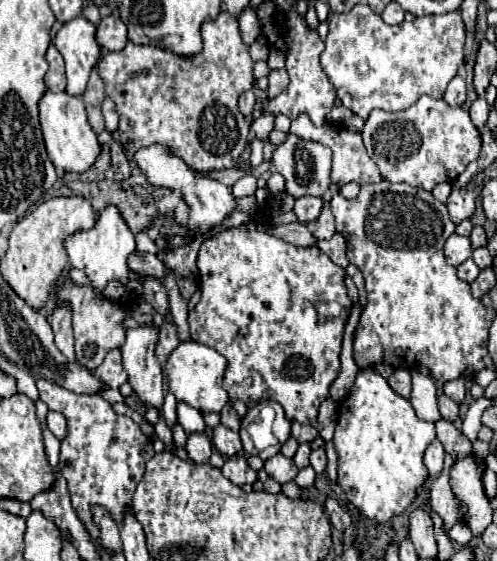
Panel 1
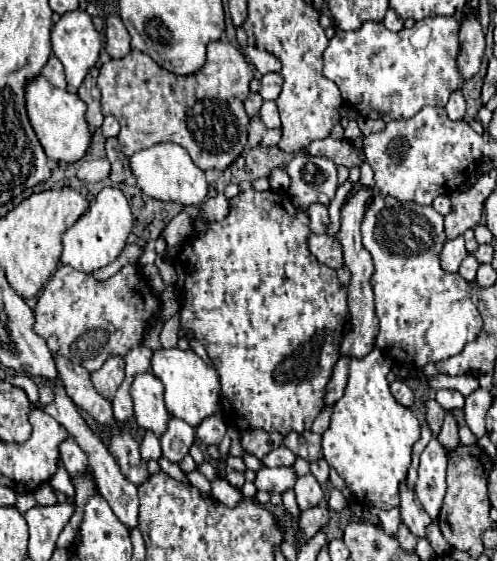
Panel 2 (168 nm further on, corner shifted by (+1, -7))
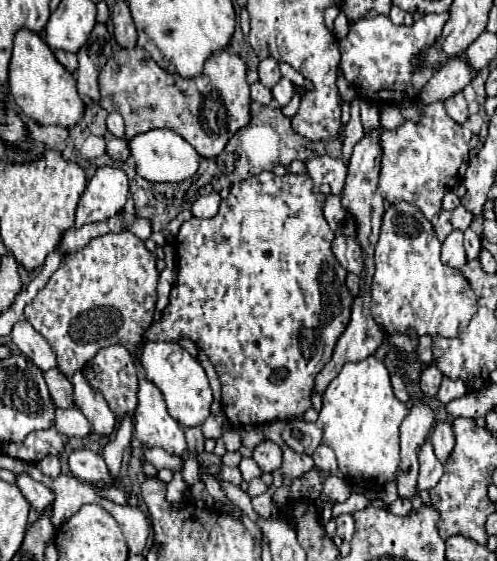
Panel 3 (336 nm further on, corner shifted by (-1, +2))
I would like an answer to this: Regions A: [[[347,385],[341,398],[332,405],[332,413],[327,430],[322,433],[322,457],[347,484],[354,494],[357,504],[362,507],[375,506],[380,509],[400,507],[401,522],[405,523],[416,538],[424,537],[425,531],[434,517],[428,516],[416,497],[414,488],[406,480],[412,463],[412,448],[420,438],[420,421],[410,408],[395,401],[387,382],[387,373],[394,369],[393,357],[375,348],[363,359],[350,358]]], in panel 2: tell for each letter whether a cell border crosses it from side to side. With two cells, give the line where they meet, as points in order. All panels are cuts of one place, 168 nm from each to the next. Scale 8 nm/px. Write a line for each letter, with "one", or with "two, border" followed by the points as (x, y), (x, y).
A: two, border (405, 480), (402, 480), (398, 485), (399, 505)

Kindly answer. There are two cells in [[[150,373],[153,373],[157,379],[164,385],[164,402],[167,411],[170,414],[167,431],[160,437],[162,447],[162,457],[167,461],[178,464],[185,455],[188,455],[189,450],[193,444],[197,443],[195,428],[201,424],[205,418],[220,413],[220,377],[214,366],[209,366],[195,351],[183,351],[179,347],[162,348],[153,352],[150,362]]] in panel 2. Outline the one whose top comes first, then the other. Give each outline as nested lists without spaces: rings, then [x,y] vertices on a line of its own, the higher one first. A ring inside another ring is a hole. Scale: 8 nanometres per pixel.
[[[179,347],[162,348],[153,352],[150,362],[150,373],[164,385],[164,402],[170,416],[182,419],[185,423],[197,428],[205,418],[220,413],[220,377],[214,366],[209,366],[195,351],[183,351]]]
[[[170,416],[167,431],[160,437],[162,457],[178,464],[188,455],[193,444],[197,443],[195,428]]]

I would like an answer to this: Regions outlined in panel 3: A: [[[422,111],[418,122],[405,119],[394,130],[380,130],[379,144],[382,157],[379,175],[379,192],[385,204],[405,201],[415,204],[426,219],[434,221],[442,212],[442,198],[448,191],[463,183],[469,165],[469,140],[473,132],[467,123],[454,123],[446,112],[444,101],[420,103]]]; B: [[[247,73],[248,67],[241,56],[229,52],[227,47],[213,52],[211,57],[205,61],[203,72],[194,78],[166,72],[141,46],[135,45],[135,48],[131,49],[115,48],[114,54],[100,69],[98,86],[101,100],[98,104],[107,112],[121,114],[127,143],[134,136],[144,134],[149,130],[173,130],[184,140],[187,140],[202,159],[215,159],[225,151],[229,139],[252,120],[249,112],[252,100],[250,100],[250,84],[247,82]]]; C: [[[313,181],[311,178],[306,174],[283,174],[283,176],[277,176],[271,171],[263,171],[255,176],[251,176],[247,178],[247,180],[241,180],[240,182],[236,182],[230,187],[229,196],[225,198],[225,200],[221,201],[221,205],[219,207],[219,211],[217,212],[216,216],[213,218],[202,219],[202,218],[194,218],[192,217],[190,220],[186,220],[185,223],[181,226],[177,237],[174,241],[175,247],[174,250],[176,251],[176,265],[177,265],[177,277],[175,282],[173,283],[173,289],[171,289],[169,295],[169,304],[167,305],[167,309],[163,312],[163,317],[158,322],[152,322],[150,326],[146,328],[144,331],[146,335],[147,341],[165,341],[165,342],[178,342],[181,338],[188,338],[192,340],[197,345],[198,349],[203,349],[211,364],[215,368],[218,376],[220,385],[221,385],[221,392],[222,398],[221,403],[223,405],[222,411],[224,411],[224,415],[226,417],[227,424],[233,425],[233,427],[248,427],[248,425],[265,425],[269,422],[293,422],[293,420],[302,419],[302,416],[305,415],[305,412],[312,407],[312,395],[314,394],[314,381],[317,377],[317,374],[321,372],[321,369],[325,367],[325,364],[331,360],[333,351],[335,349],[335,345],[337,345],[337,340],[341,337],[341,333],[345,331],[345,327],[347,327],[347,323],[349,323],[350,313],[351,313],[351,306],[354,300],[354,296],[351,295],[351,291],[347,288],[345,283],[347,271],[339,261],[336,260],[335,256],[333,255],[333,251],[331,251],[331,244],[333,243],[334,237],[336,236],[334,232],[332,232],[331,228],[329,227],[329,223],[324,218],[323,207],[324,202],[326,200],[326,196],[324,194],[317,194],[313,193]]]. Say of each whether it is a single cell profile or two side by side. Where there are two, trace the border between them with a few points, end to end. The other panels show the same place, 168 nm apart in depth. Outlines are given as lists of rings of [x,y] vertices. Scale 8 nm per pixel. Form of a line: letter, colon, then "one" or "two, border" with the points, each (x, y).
A: one
B: one
C: one

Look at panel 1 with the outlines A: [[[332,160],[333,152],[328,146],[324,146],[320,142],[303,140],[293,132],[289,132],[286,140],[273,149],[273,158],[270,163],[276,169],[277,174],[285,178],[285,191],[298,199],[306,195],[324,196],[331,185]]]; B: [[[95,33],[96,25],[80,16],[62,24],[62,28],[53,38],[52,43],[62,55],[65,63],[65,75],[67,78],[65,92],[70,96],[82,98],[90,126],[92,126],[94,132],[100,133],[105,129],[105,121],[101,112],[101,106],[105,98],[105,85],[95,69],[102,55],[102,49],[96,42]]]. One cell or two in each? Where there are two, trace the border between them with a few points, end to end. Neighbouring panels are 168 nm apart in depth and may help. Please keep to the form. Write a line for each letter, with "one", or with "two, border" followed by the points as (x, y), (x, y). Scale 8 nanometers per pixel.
A: one
B: two, border (94, 69), (89, 74), (86, 89), (81, 94), (81, 97)

